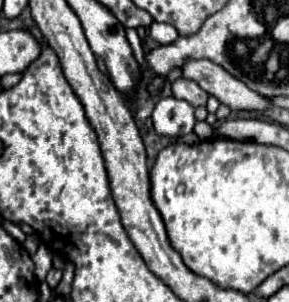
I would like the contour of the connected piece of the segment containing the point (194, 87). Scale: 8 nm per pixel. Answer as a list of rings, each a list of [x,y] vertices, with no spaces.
[[[178,78],[172,84],[172,92],[174,92],[176,98],[190,102],[194,108],[206,106],[206,102],[210,98],[210,94],[208,92],[202,92],[202,88],[198,88],[198,84],[194,80],[186,80],[186,78]]]

